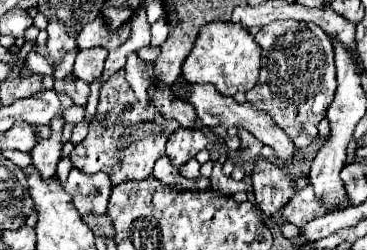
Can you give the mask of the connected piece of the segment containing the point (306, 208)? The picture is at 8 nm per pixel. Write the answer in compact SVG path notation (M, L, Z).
M312 185L300 189L282 209L282 217L294 225L306 225L308 221L312 221L314 217L326 215L330 211L330 207L322 205L320 199L316 197Z

